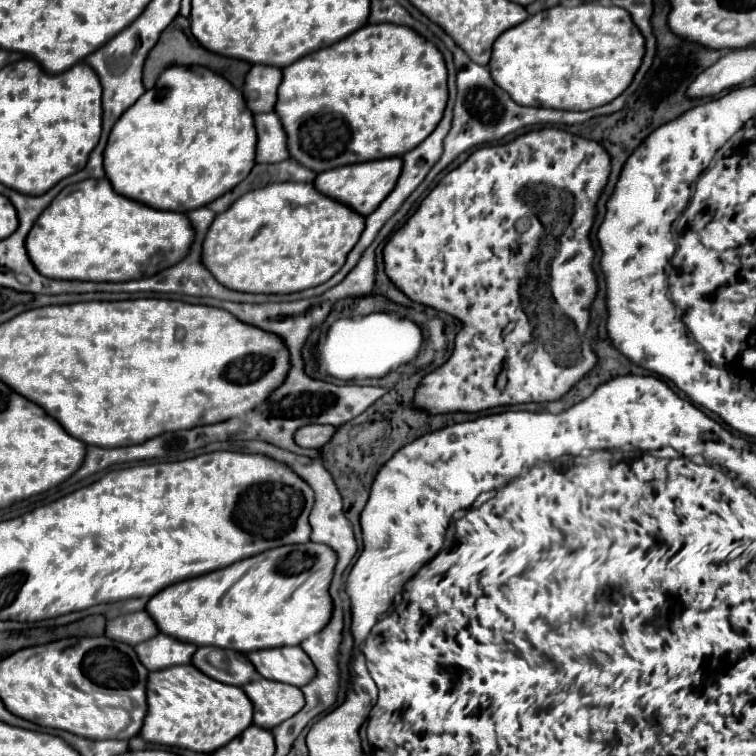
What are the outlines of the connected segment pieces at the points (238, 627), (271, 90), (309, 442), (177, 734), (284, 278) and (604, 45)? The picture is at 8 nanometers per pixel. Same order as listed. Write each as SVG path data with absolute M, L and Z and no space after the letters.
M304 543L284 545L238 561L214 573L192 577L170 585L146 603L160 633L190 641L192 645L214 645L234 651L256 651L268 647L300 645L306 637L328 625L332 599L328 593L336 553L328 545Z
M254 65L244 81L244 101L246 107L256 113L274 111L278 85L282 81L282 71L272 65Z
M304 425L302 429L298 429L298 433L294 433L294 441L300 447L320 449L326 441L330 441L332 435L334 435L332 425Z
M176 665L148 675L148 713L140 737L166 747L214 753L252 723L252 705L242 687L222 685L194 665Z
M274 183L262 189L248 191L224 213L216 215L202 243L202 263L226 289L238 289L242 293L266 293L284 295L316 287L328 281L346 261L346 255L356 245L362 233L364 217L354 213L350 207L324 197L314 189L312 183Z
M582 3L576 7L552 7L530 15L516 27L506 29L492 47L488 69L498 83L518 105L548 107L564 111L588 111L616 99L634 79L644 57L644 37L634 25L626 9L600 3Z

